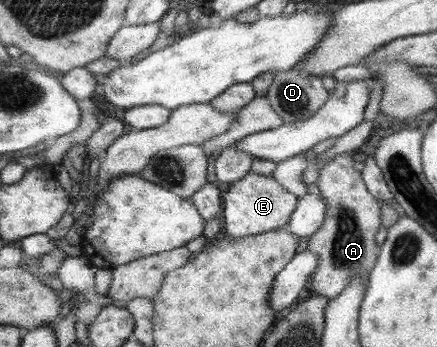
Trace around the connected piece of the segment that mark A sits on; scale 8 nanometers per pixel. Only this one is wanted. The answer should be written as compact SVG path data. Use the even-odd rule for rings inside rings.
M346 152L328 160L319 170L320 196L297 196L298 204L286 229L296 237L308 237L307 249L318 256L316 271L309 286L315 293L328 299L338 297L355 273L369 275L377 260L378 247L374 235L380 229L380 204L367 190L361 171L354 168L360 156Z

